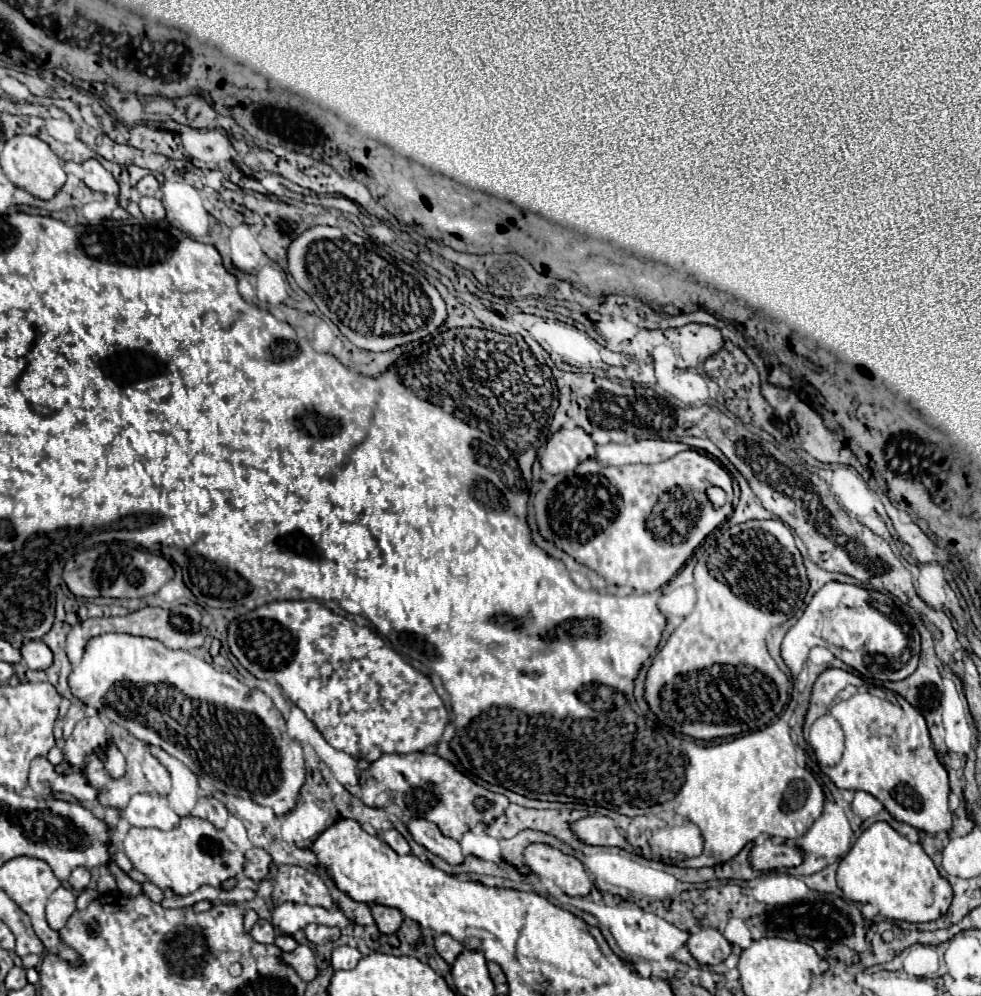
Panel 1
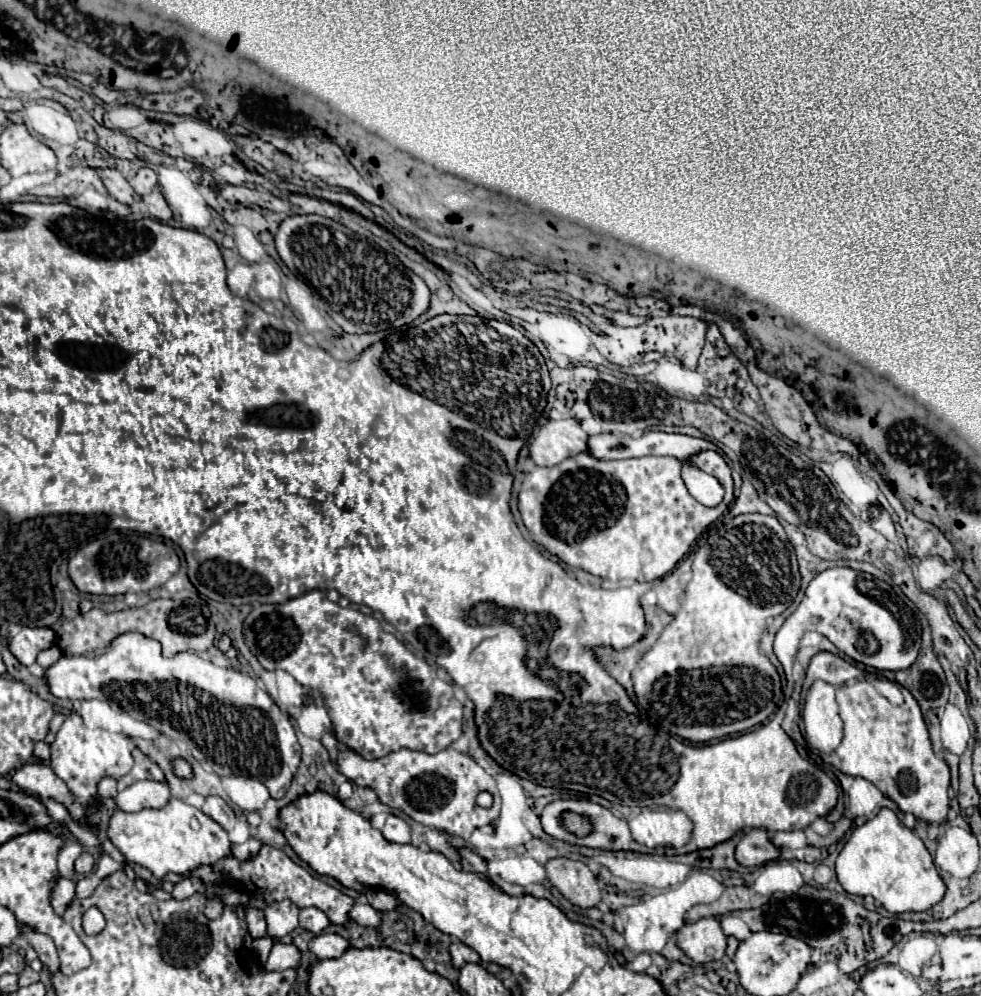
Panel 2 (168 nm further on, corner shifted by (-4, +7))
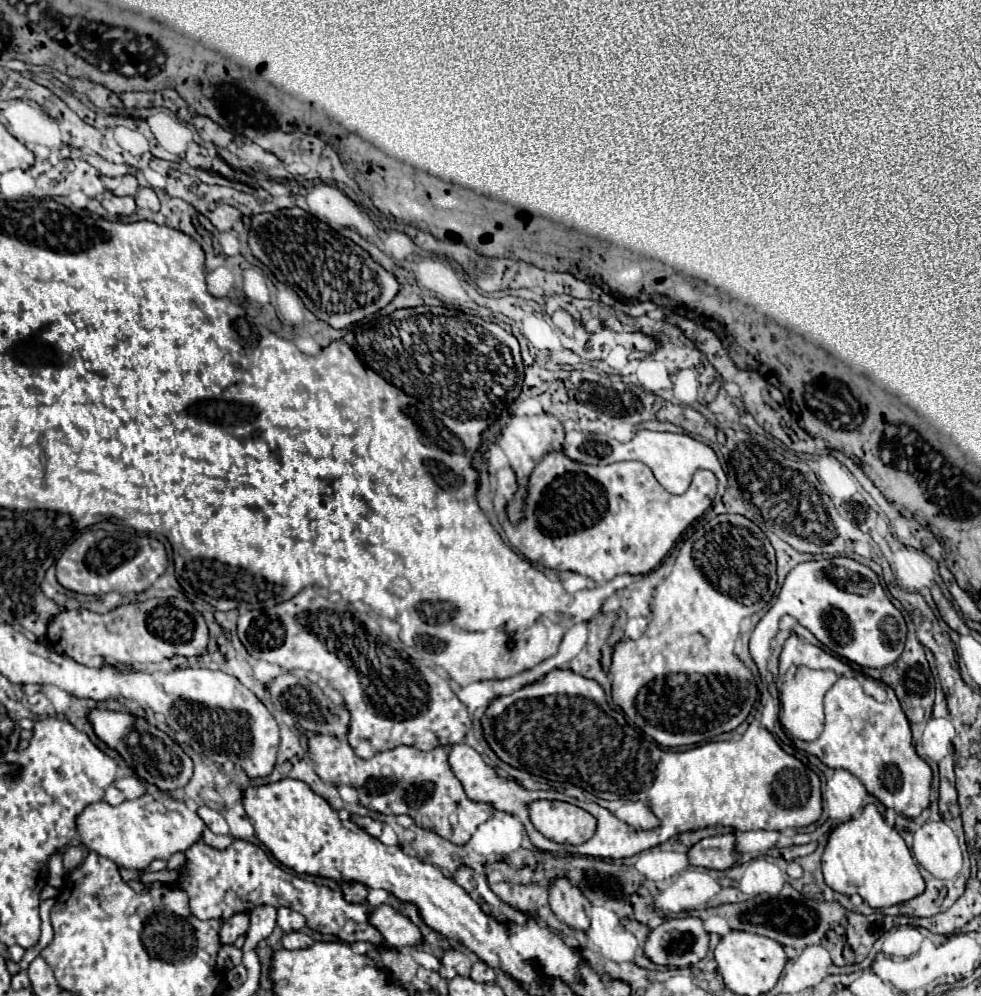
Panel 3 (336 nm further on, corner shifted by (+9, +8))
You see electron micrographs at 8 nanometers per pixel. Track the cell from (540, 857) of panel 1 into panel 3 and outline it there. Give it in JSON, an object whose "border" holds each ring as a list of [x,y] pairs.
{"border":[[[553,878],[549,884],[549,904],[555,916],[577,930],[589,928],[591,902],[585,898],[583,890],[577,890],[569,878]]]}

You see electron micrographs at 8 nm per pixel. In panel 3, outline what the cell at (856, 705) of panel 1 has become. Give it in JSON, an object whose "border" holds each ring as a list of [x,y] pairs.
{"border":[[[791,636],[781,652],[781,682],[785,680],[785,674],[791,666],[833,670],[839,676],[831,690],[825,694],[825,732],[817,738],[817,742],[797,740],[792,742],[793,745],[807,754],[817,756],[829,768],[849,770],[881,804],[907,818],[917,818],[925,808],[929,808],[933,772],[929,764],[915,752],[909,720],[901,710],[895,692],[887,688],[889,700],[885,704],[877,704],[875,698],[861,690],[856,673],[849,664],[827,654],[823,648],[803,642],[797,636]]]}

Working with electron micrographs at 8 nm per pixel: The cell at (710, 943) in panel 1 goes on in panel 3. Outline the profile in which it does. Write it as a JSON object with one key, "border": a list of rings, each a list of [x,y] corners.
{"border":[[[693,916],[669,918],[655,930],[651,930],[645,954],[663,966],[695,966],[705,958],[709,950],[709,934],[703,922]]]}

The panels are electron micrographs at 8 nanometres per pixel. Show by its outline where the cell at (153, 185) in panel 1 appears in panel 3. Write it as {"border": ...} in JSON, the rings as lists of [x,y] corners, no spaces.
{"border":[[[125,174],[115,180],[115,188],[111,188],[111,190],[117,196],[133,196],[137,192],[137,188],[139,188],[137,178],[133,174]]]}

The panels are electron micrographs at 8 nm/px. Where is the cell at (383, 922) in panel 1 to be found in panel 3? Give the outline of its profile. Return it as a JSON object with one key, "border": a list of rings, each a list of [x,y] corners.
{"border":[[[345,882],[341,884],[341,890],[343,890],[343,896],[347,902],[353,902],[353,904],[365,904],[367,902],[367,886],[363,884],[357,884],[357,882]]]}

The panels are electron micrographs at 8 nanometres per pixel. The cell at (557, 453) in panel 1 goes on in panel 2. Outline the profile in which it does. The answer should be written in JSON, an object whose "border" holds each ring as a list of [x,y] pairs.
{"border":[[[548,419],[540,431],[532,437],[528,451],[536,465],[550,467],[562,463],[570,455],[578,455],[588,449],[588,435],[582,431],[576,419]]]}

